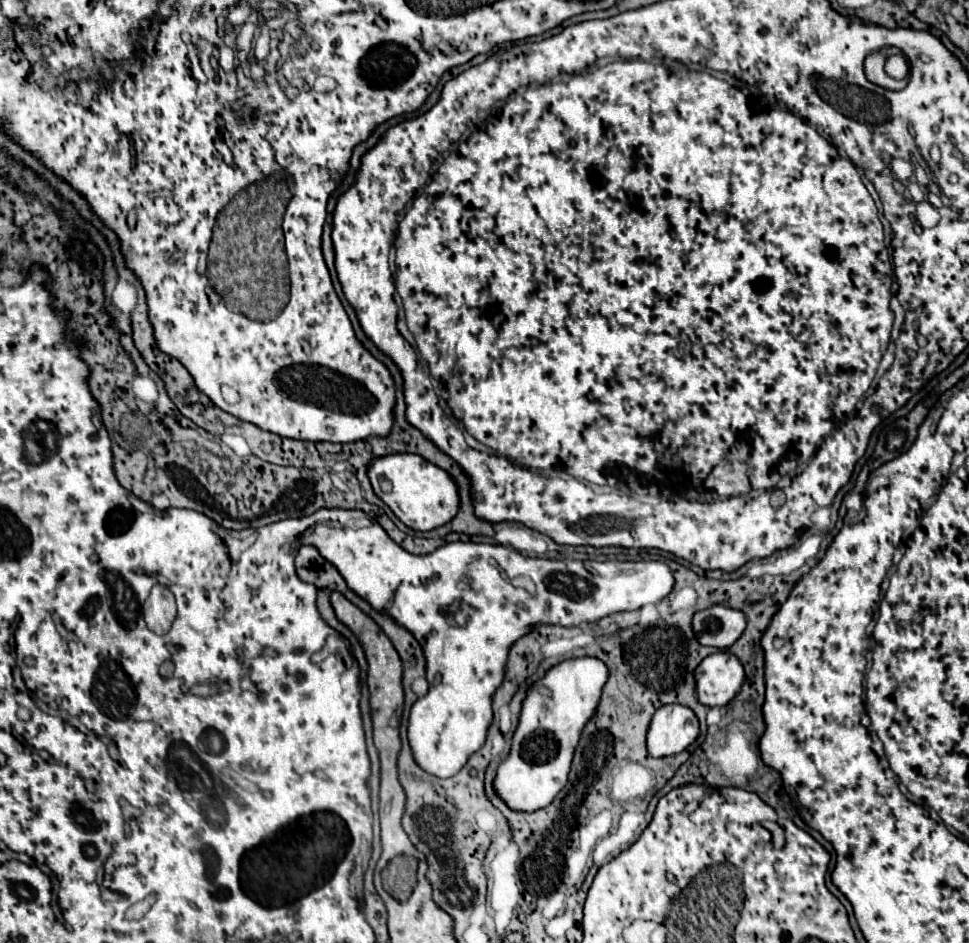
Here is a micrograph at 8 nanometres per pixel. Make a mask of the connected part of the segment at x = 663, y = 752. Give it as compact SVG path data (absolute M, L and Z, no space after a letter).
M668 704L656 710L648 730L648 752L654 758L674 756L686 750L700 734L696 714L680 704Z

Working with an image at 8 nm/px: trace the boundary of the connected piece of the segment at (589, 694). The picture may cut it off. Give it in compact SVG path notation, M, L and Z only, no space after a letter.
M576 658L576 660L564 660L558 666L550 668L542 680L538 680L530 690L528 696L522 704L522 714L520 714L520 724L514 732L512 738L512 750L510 756L498 766L498 774L494 780L494 788L500 794L500 798L512 808L512 810L540 810L548 806L554 796L566 786L574 750L580 742L580 734L584 726L590 722L590 718L596 714L600 696L602 696L602 686L608 682L608 666L598 660L598 658Z

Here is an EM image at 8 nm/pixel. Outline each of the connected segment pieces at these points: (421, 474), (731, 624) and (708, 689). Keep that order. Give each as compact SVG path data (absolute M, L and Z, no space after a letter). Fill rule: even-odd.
M392 454L392 456L376 458L376 462L372 462L372 466L368 468L368 476L374 492L412 530L424 532L424 530L434 530L436 526L444 526L460 510L460 496L458 496L458 486L454 478L440 466L420 458L418 454ZM382 476L392 482L390 492L384 492L380 488Z
M712 606L708 610L696 612L692 626L696 630L696 638L700 644L728 648L746 630L746 616L734 608Z
M716 652L696 668L696 694L704 706L726 706L746 680L744 668L734 654Z

